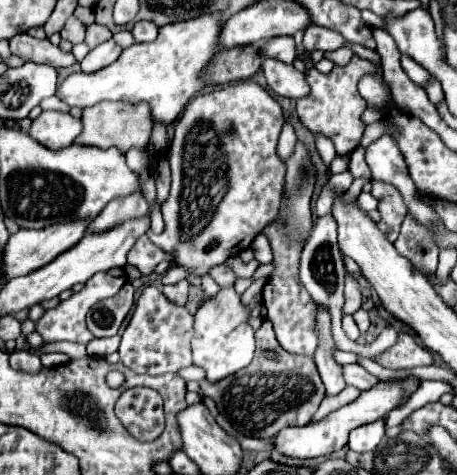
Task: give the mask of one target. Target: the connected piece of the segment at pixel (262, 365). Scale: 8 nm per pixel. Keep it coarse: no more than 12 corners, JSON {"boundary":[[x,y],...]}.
{"boundary":[[256,330],[248,368],[200,390],[236,432],[308,424],[318,370]]}

